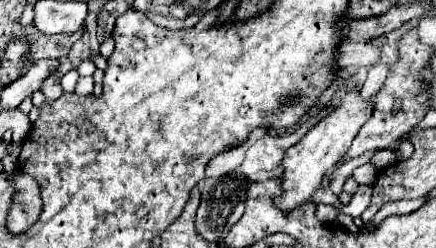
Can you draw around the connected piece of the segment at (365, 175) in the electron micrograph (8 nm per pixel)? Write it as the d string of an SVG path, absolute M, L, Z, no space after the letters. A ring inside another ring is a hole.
M368 162L368 164L362 164L360 168L356 168L356 170L352 172L352 176L354 176L354 180L356 180L360 186L372 188L374 180L378 178L378 172L380 172L380 168L378 168L376 164Z

